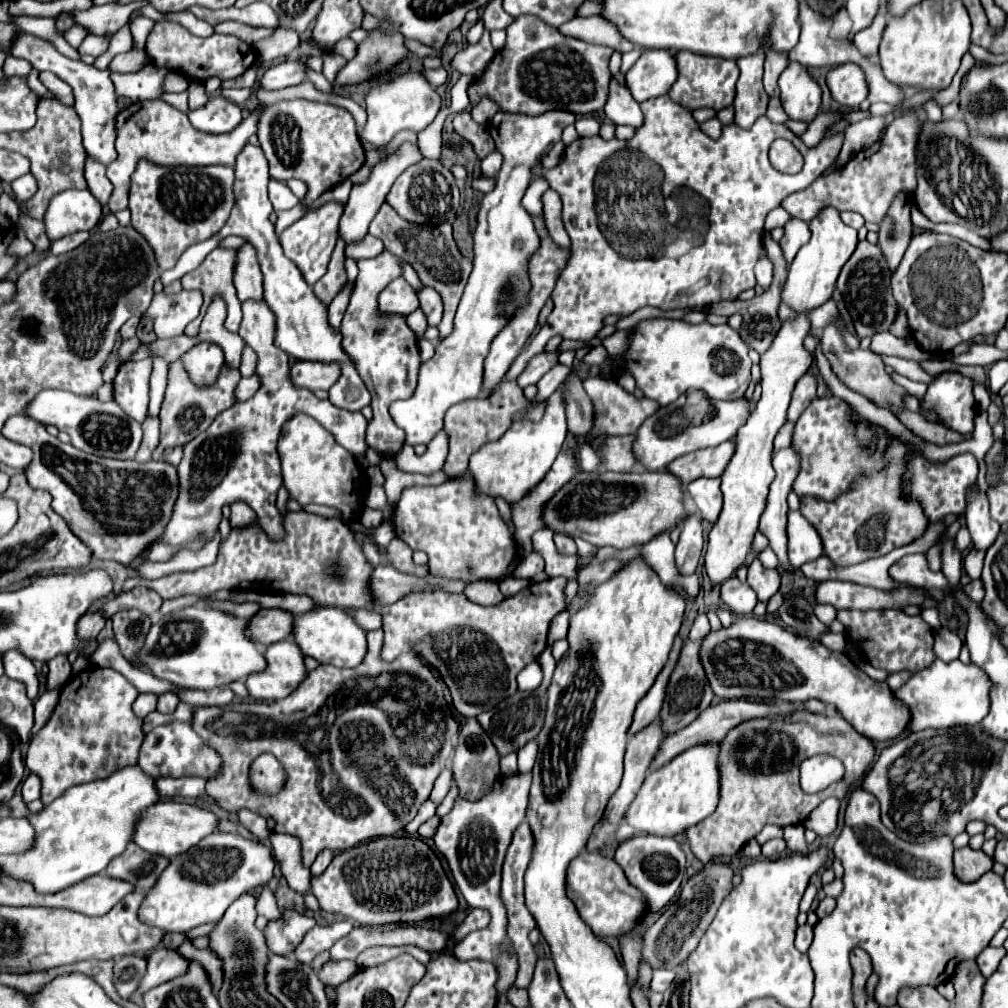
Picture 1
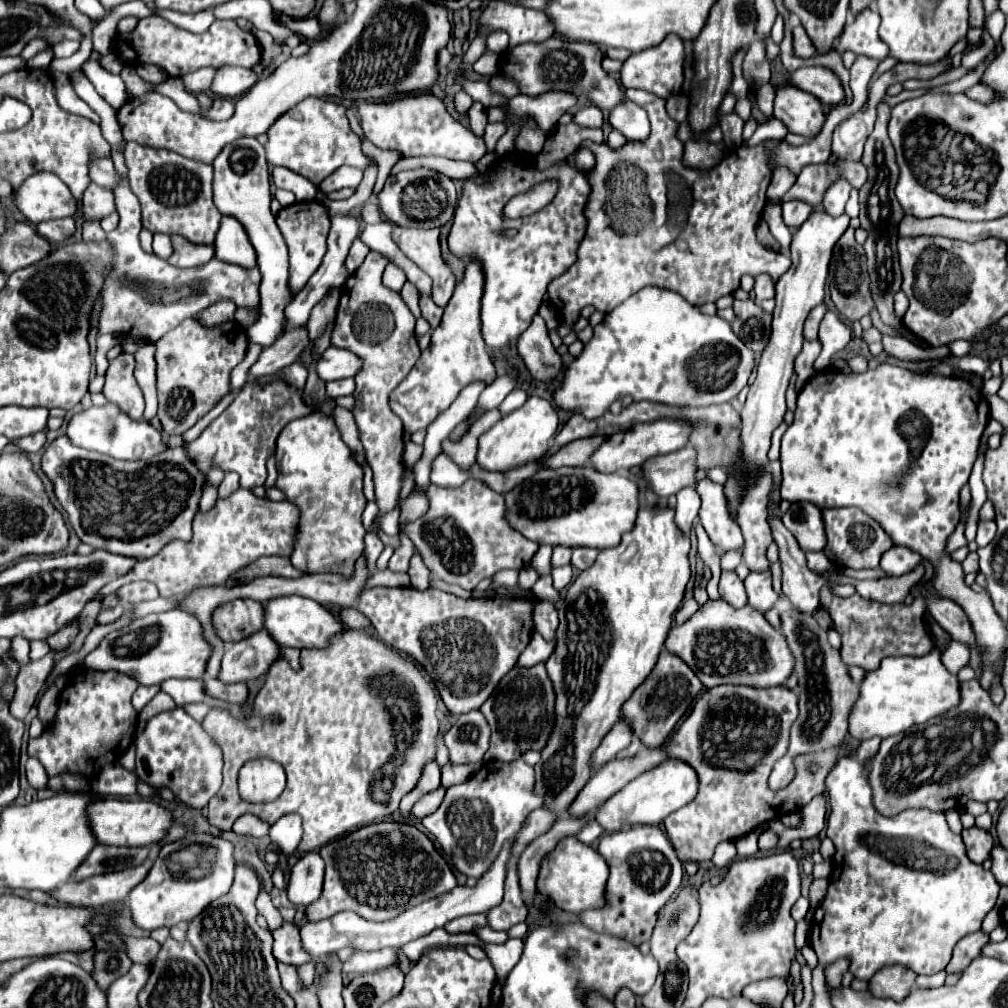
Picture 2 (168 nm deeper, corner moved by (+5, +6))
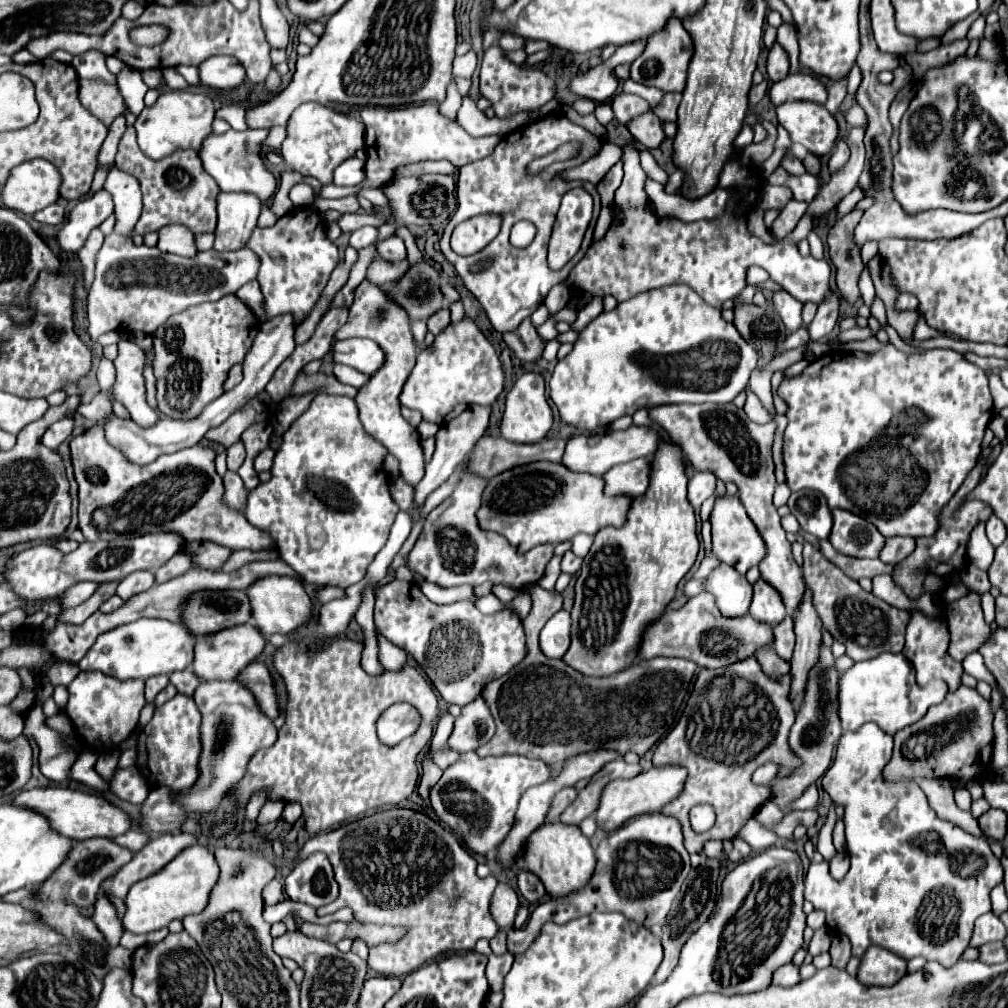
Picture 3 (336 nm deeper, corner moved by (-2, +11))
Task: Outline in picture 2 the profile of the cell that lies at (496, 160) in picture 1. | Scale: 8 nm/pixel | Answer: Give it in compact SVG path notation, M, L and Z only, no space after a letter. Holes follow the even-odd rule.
M489 123L487 129L485 129L485 143L487 143L487 153L493 153L495 151L495 145L497 145L497 139L505 133L505 129L499 125L499 123Z

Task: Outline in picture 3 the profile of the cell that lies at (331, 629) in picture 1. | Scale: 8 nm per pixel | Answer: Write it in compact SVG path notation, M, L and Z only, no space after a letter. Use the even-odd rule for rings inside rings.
M262 576L254 584L250 584L246 590L246 596L250 600L250 610L252 618L256 620L256 626L262 636L272 636L272 634L284 634L290 632L298 626L302 626L306 620L312 620L310 612L310 598L304 592L302 584L298 578L292 576Z

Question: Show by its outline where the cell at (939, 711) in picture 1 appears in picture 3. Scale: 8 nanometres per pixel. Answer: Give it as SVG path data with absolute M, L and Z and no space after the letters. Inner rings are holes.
M884 652L872 660L856 662L838 680L838 716L844 732L854 732L866 722L878 724L886 734L894 736L908 724L918 722L932 704L940 704L948 694L946 684L934 678L924 688L916 684L914 666L902 652Z

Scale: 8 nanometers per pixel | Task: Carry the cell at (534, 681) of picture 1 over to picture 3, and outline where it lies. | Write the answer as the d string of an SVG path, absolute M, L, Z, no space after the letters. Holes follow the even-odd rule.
M556 612L540 632L540 648L550 658L562 658L570 648L570 628L572 618L570 612Z

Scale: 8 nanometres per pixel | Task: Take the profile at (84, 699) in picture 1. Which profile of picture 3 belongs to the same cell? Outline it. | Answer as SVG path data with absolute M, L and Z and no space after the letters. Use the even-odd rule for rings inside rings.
M80 672L68 684L68 694L66 714L74 722L76 732L96 750L114 748L124 742L138 726L140 710L146 704L144 680L126 680L126 684L122 684L120 680L110 680L110 676L102 676L100 672Z

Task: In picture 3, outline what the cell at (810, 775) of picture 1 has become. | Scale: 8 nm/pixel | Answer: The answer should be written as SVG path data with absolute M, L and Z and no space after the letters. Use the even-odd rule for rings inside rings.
M868 722L864 724L862 728L858 728L856 732L844 732L838 740L838 748L836 748L836 758L832 762L832 766L828 768L828 772L824 774L822 778L822 788L832 796L832 800L840 806L844 806L844 826L846 826L846 850L848 850L848 856L850 856L850 870L848 874L844 876L844 880L836 882L830 872L828 872L828 866L825 861L820 863L811 863L808 874L806 874L806 888L804 888L804 898L808 902L814 904L814 908L818 910L824 910L826 912L826 924L834 930L834 924L836 924L836 930L846 934L852 942L852 954L862 958L862 952L866 952L866 948L872 944L878 944L894 954L898 954L900 958L904 960L910 960L910 958L916 958L916 956L922 956L926 960L936 960L938 964L942 964L944 968L950 968L958 962L958 958L962 956L962 952L968 948L970 944L970 938L972 938L972 926L974 926L974 920L986 912L990 912L990 890L1002 882L1002 876L1004 876L1004 870L1002 870L1002 864L1000 860L992 854L990 850L990 844L988 844L988 838L986 836L972 836L968 834L966 830L962 830L960 826L952 824L952 822L946 822L946 820L940 820L936 816L936 812L928 806L928 800L926 800L926 794L920 790L920 786L916 782L908 782L908 780L900 780L900 782L888 782L884 780L882 776L882 768L884 768L884 758L890 758L892 756L892 738L882 732L874 722Z

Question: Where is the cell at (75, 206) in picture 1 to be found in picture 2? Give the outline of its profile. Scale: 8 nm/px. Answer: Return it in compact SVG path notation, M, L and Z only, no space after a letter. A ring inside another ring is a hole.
M35 173L35 177L29 177L17 191L15 205L33 225L77 213L77 199L53 173Z

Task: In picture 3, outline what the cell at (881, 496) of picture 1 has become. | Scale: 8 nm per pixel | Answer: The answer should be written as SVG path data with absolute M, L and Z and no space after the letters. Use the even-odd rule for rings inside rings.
M832 510L832 516L834 526L828 540L838 552L854 558L878 558L884 536L870 522L844 510Z

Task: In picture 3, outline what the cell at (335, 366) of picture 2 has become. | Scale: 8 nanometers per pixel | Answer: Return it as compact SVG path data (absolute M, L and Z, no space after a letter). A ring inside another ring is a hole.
M370 338L338 340L334 344L334 362L356 368L362 374L372 376L384 364L384 350Z

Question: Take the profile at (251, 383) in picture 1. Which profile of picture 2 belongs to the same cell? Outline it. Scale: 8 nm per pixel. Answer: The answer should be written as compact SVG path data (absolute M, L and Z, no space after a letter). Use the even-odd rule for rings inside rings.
M299 329L287 331L283 337L279 337L279 341L275 341L275 345L263 349L257 363L249 369L249 377L261 379L279 373L283 367L295 363L307 345L309 345L309 337L303 337Z

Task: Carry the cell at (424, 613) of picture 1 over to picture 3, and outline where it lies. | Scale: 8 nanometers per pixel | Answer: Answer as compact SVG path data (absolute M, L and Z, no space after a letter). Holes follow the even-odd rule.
M400 580L386 584L378 592L374 622L388 642L418 662L448 704L468 704L468 700L480 696L482 684L504 676L526 656L524 626L514 612L486 616L470 600L436 606L416 584Z

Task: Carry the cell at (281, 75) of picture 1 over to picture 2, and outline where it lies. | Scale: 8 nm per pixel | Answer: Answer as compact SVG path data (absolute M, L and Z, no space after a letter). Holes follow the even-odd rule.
M227 65L223 69L217 69L211 91L219 97L235 97L249 91L257 81L259 81L259 73L255 69Z

